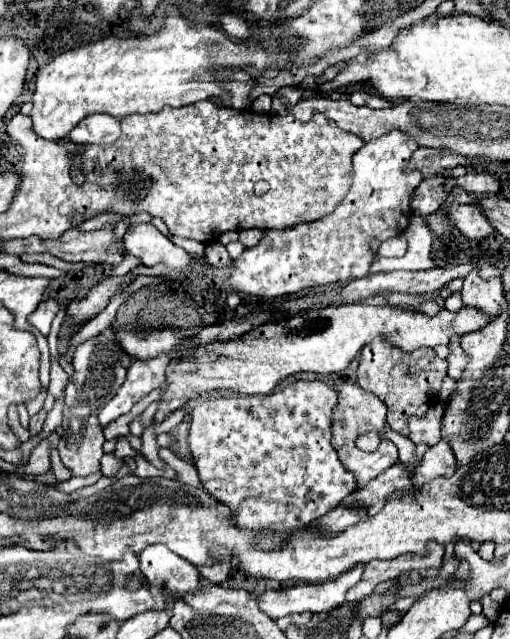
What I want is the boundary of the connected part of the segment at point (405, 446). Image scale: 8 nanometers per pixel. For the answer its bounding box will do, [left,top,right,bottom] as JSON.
[383,424,419,466]

